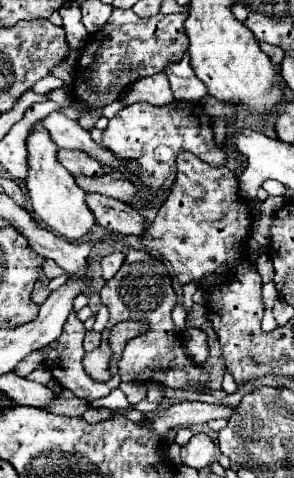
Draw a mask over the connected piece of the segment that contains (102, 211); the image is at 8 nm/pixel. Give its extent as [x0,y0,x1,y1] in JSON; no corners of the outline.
[87,194,145,236]

